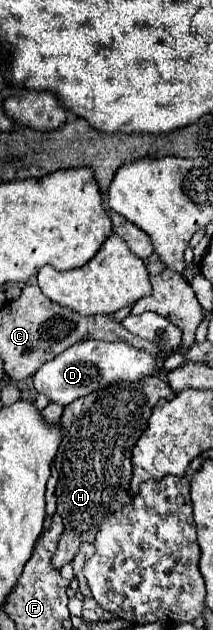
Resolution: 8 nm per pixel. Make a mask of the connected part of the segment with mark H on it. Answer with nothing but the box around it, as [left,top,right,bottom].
[51,375,175,569]

